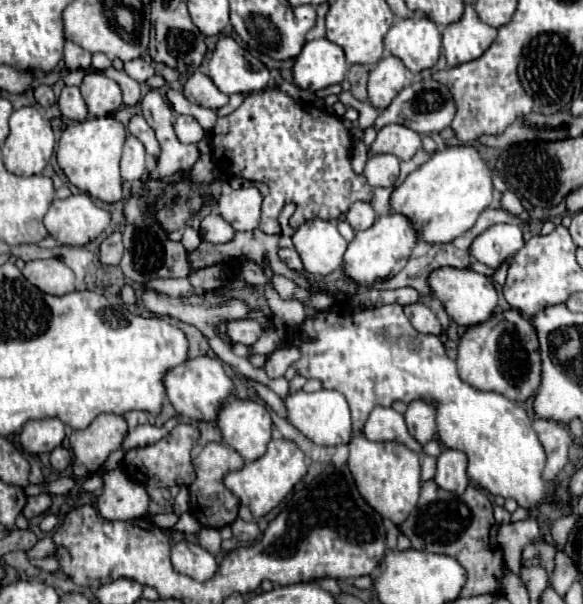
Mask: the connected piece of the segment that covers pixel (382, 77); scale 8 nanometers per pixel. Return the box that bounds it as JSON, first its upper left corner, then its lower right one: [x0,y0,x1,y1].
[369,56,407,110]

